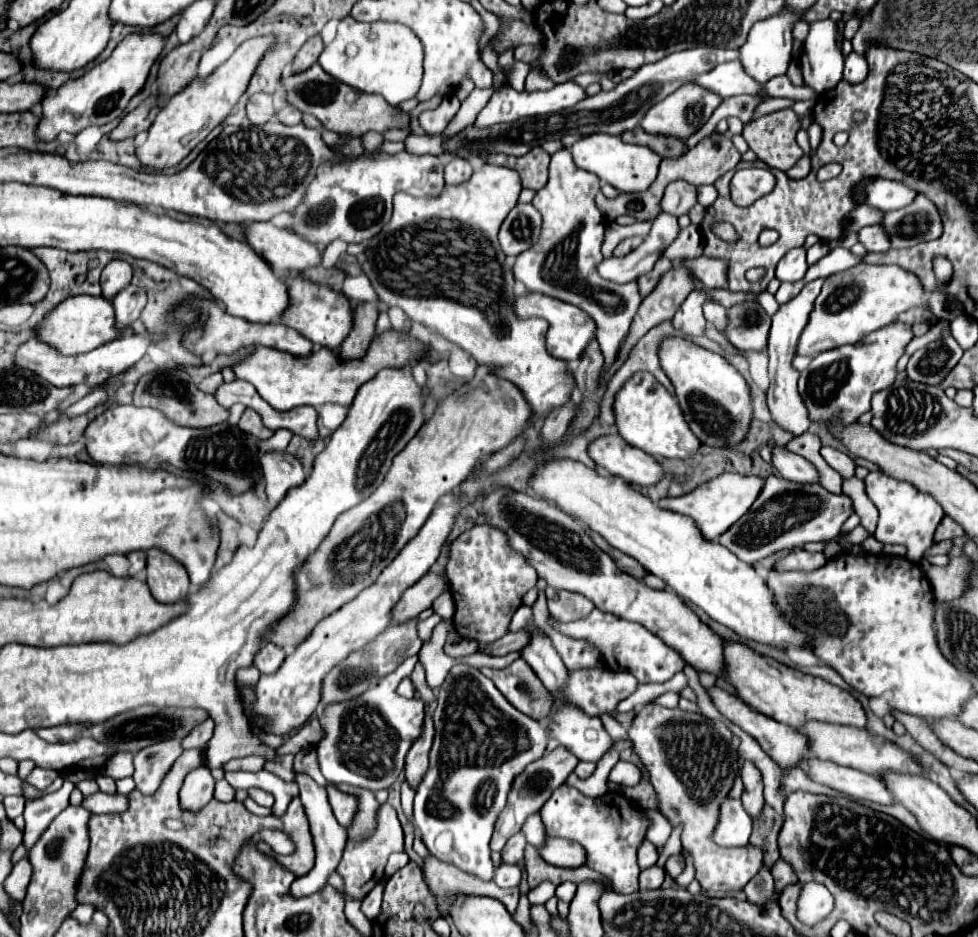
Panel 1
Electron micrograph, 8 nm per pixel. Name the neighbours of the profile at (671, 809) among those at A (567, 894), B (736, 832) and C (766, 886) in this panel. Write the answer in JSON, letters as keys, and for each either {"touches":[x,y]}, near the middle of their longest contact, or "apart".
{"A":"apart","B":{"touches":[717,826]},"C":{"touches":[752,877]}}

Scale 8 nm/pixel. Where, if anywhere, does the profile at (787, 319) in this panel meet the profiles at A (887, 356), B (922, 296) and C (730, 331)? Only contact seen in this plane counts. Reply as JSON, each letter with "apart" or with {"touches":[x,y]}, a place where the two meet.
{"A":{"touches":[802,398]},"B":{"touches":[808,317]},"C":{"touches":[768,333]}}

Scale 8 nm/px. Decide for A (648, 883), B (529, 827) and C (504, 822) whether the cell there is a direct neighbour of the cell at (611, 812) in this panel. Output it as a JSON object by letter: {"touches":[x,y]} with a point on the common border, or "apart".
{"A":{"touches":[638,881]},"B":{"touches":[542,823]},"C":{"touches":[550,796]}}

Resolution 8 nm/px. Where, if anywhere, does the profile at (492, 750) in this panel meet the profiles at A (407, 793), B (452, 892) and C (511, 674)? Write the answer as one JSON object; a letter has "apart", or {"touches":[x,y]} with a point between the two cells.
{"A":{"touches":[412,804]},"B":{"touches":[458,868]},"C":{"touches":[507,699]}}

